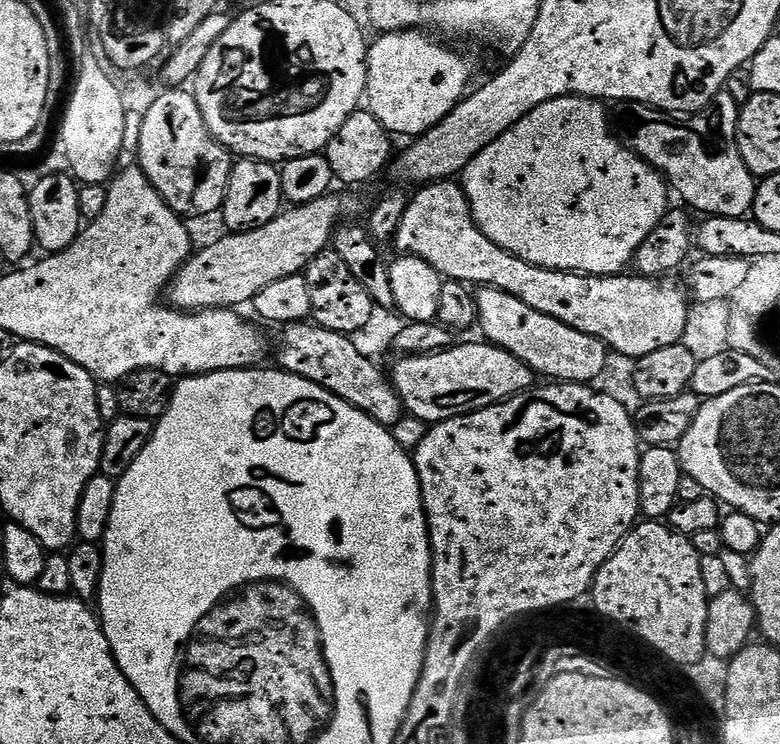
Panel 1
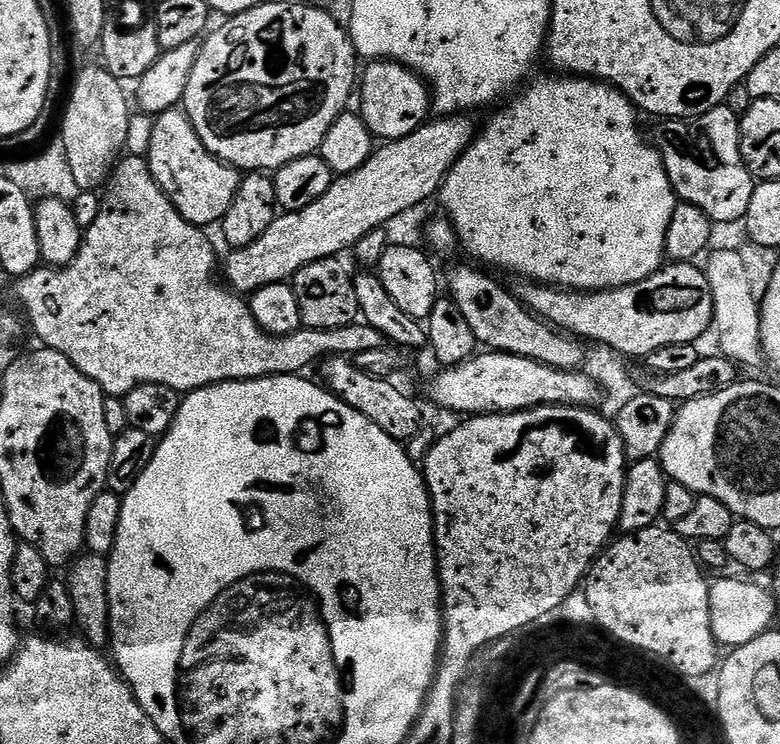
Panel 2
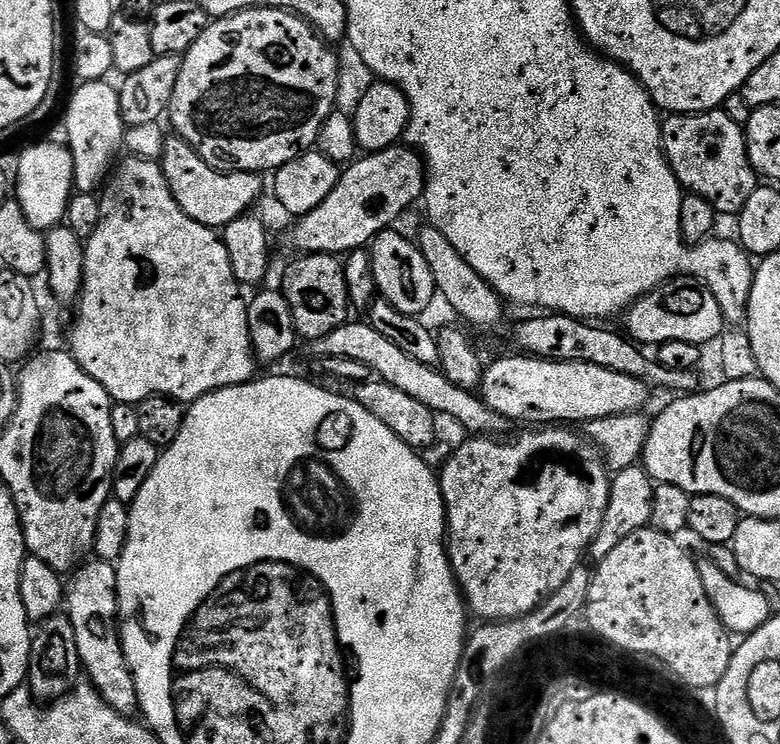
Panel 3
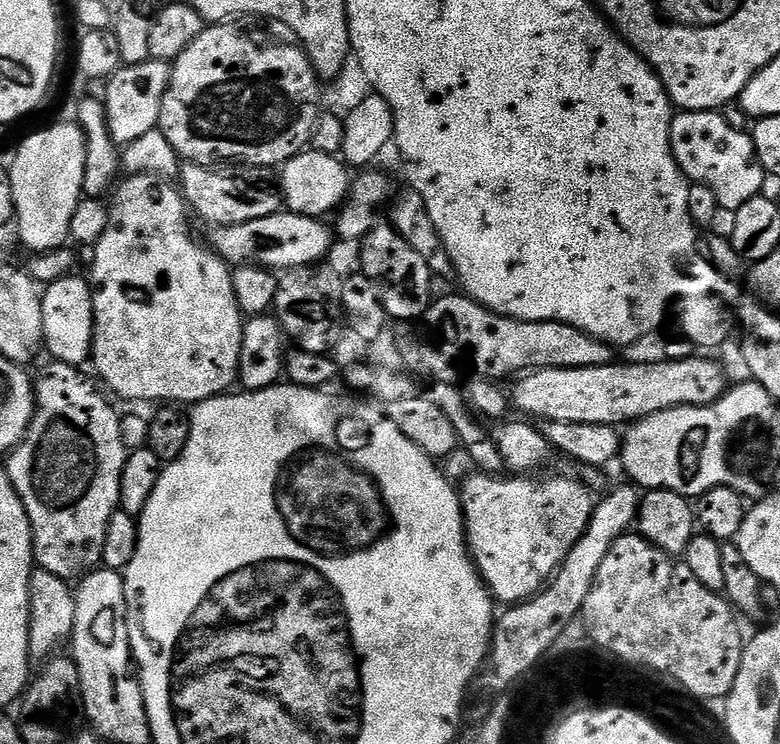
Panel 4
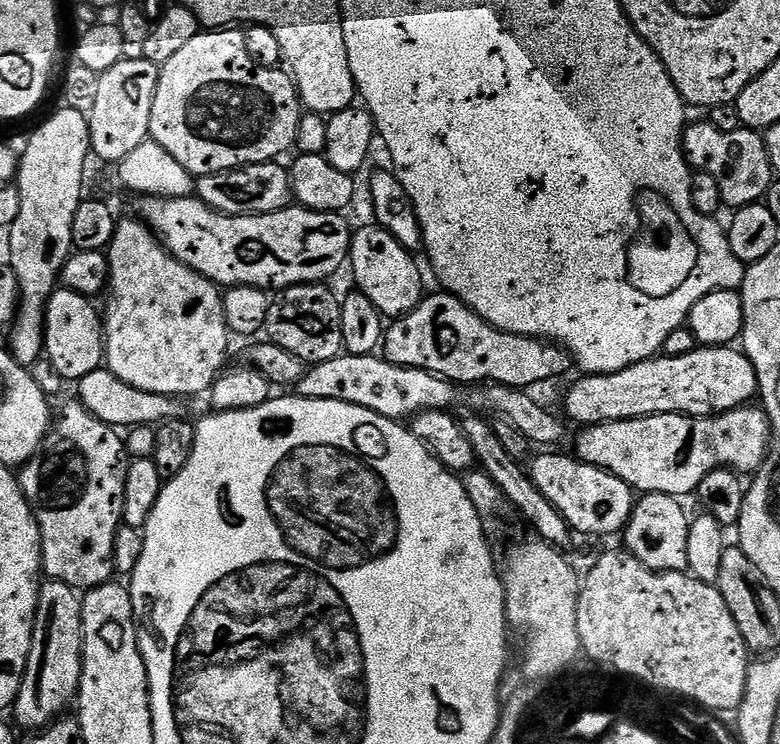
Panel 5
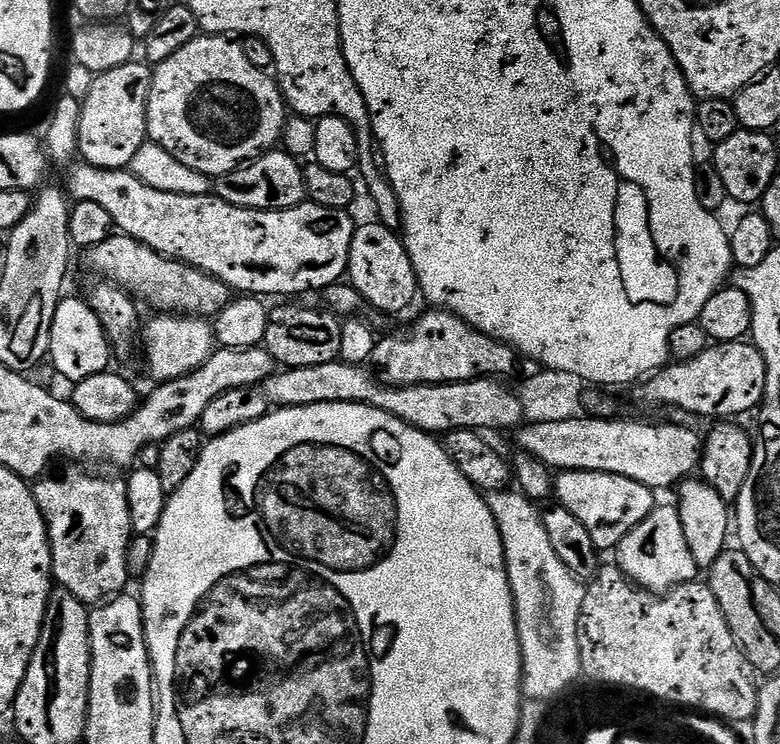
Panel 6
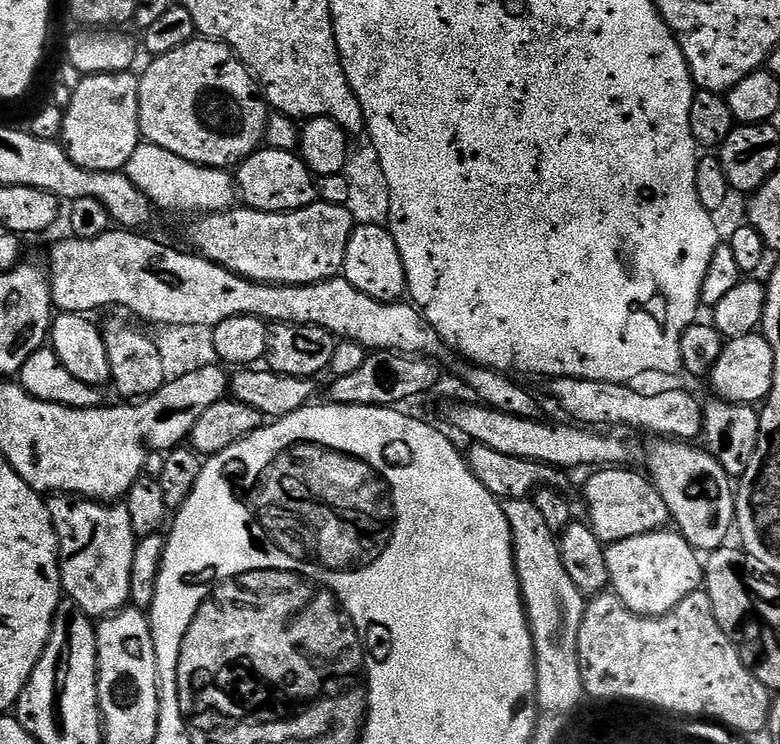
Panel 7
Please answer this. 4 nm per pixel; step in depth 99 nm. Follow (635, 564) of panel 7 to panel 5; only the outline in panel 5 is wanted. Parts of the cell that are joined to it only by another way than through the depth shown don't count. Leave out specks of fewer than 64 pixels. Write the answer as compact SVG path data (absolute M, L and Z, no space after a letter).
M650 492L637 499L636 507L628 520L628 526L622 533L627 551L638 558L650 570L655 572L683 572L688 567L686 558L686 538L690 538L690 516L684 513L679 499L667 494Z

